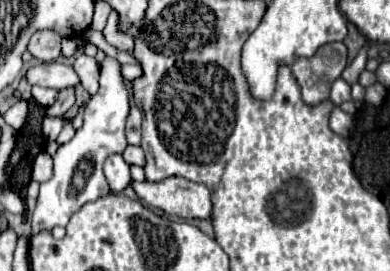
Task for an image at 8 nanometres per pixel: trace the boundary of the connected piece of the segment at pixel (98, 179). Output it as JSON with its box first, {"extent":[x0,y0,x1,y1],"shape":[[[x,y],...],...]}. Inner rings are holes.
{"extent":[33,55,129,233],"shape":[[[107,55],[101,63],[99,91],[91,97],[85,109],[83,127],[77,129],[75,137],[69,143],[57,149],[57,153],[53,155],[55,161],[53,177],[41,183],[37,207],[33,211],[33,233],[39,233],[43,229],[51,231],[55,225],[67,225],[67,221],[77,209],[109,193],[109,185],[103,175],[103,163],[109,155],[123,153],[123,149],[127,147],[125,139],[127,115],[129,115],[129,89],[121,75],[119,61]]]}

